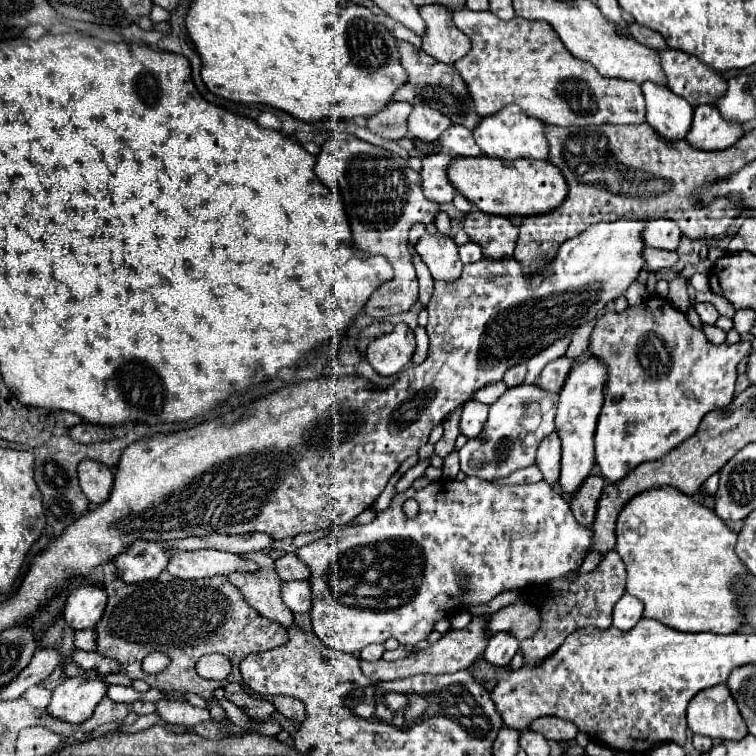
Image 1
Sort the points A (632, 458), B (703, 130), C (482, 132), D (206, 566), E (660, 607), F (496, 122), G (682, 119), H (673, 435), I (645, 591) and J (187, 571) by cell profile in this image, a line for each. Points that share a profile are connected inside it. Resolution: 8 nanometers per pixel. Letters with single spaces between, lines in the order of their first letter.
A H
B
C F
D J
E I
G

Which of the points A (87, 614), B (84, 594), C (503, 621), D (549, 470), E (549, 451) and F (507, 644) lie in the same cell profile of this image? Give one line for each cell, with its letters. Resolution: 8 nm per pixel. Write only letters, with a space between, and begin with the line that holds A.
A B
C
D E
F

